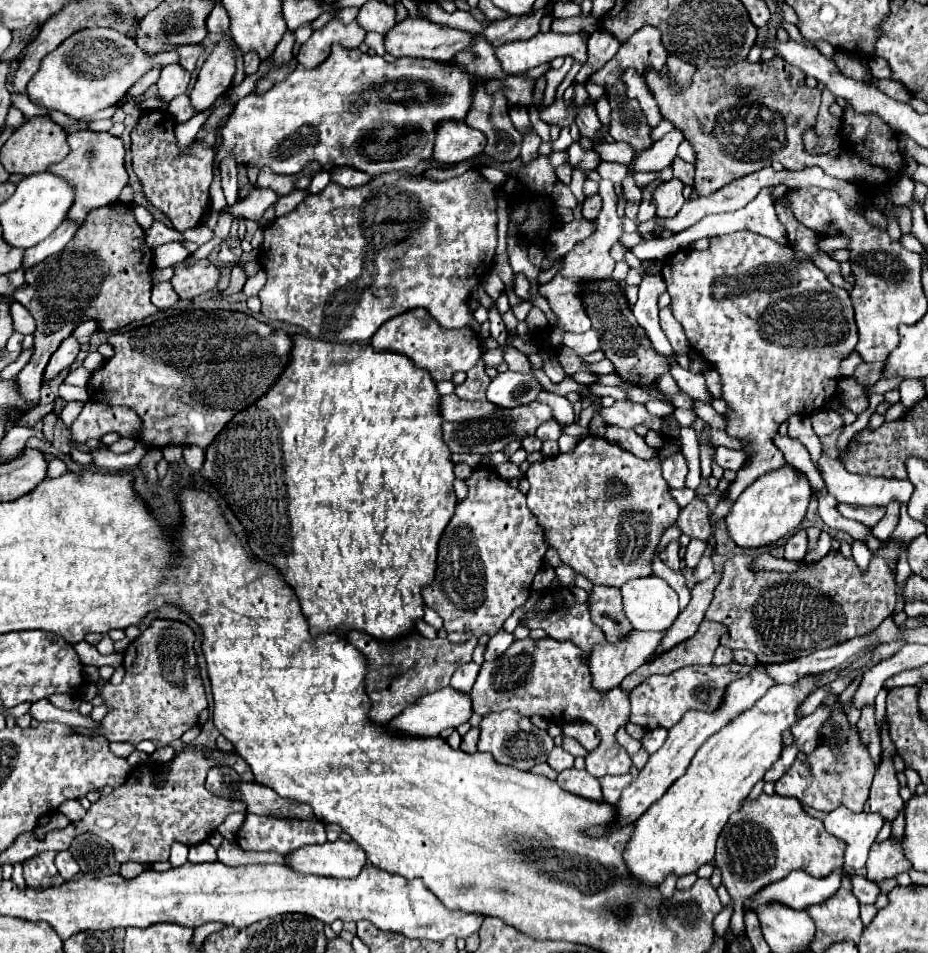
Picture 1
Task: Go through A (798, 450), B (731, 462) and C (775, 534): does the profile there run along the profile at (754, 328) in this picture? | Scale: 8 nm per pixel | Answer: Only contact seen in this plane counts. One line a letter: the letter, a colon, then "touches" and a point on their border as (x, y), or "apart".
A: touches (779, 449)
B: touches (747, 460)
C: touches (750, 484)

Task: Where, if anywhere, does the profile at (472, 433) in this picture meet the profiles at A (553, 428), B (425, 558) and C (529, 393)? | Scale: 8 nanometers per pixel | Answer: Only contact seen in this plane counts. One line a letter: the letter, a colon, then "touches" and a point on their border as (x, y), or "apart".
A: touches (540, 424)
B: touches (442, 438)
C: touches (516, 406)

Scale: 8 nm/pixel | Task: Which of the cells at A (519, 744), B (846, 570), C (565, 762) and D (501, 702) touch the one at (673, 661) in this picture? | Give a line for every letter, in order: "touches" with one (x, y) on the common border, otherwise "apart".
A: apart
B: touches (719, 622)
C: apart
D: touches (624, 690)

